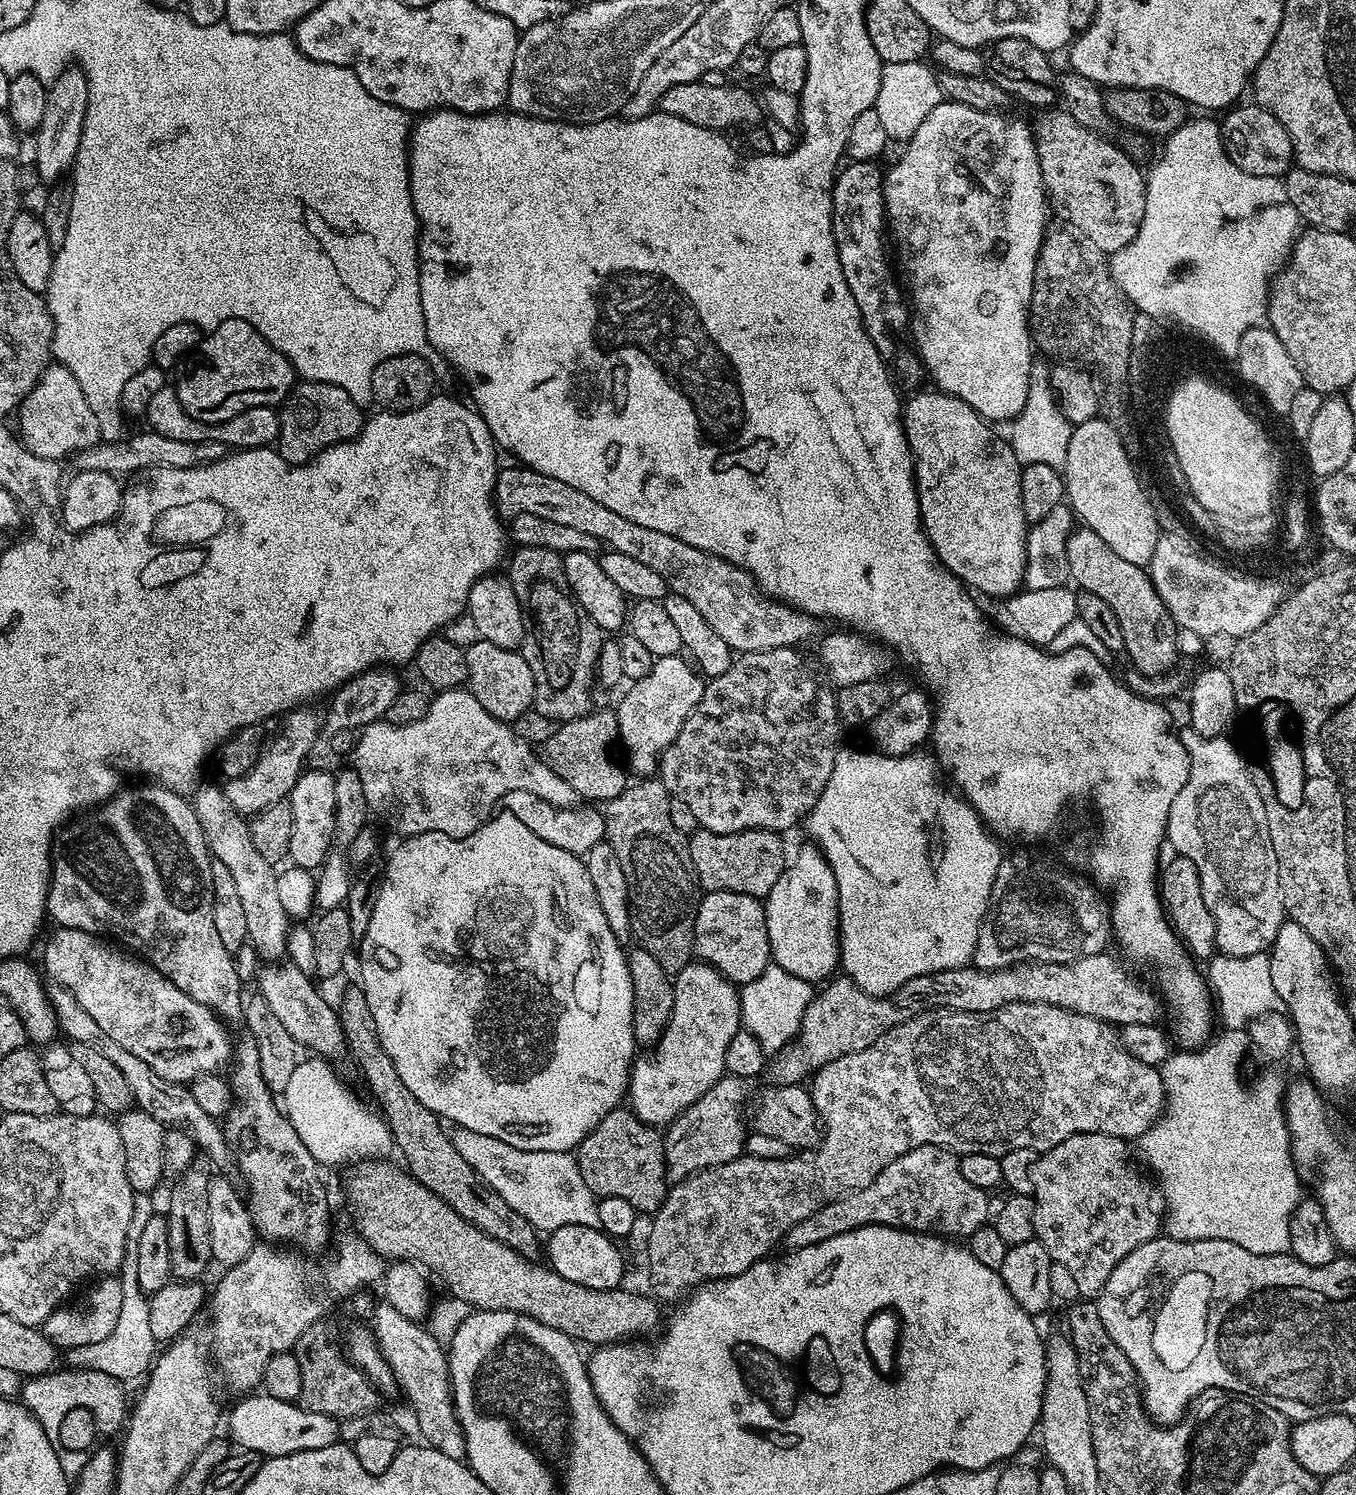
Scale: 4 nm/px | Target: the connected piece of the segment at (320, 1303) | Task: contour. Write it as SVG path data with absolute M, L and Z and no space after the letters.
M349 1230L349 1232L344 1232L340 1237L335 1237L334 1247L331 1249L332 1256L325 1255L323 1259L324 1261L321 1264L307 1264L306 1261L303 1260L305 1257L301 1255L299 1251L296 1252L287 1252L287 1247L277 1246L272 1242L257 1242L255 1246L250 1250L250 1254L246 1254L246 1258L242 1262L238 1262L232 1268L227 1269L223 1274L224 1277L221 1278L220 1282L216 1286L216 1290L211 1291L210 1294L210 1308L212 1304L212 1336L214 1339L220 1343L220 1368L218 1364L218 1372L224 1375L224 1380L229 1384L230 1387L233 1388L236 1392L248 1392L251 1388L259 1389L261 1387L263 1378L264 1378L264 1367L266 1366L266 1362L272 1359L273 1356L277 1356L279 1352L292 1352L296 1347L296 1343L298 1342L298 1338L302 1335L305 1330L310 1327L311 1324L317 1323L321 1319L320 1316L324 1312L324 1304L328 1304L331 1300L339 1301L341 1298L350 1295L352 1292L359 1292L361 1290L367 1289L368 1284L372 1284L381 1279L386 1271L386 1261L384 1257L379 1256L377 1252L365 1242L364 1239L360 1235L358 1235L355 1231Z

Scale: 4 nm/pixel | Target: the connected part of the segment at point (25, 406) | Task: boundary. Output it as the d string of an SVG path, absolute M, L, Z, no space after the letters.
M59 362L49 364L41 374L39 382L32 387L32 393L20 404L19 416L18 435L24 447L53 462L67 461L77 452L101 442L98 418L94 418L94 410L90 410L90 402L86 394L82 394L78 378L74 378L68 367Z

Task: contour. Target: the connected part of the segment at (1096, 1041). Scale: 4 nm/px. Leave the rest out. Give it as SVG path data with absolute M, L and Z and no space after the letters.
M1014 1003L1001 1008L1004 1012L1000 1009L989 1012L964 1012L948 1007L933 1008L894 1026L861 1052L846 1054L818 1069L811 1077L810 1091L823 1132L814 1150L797 1151L789 1155L787 1160L759 1160L742 1154L738 1159L726 1162L722 1166L705 1168L703 1172L695 1172L685 1180L673 1183L669 1187L667 1198L664 1199L664 1205L651 1217L652 1229L648 1232L648 1284L652 1287L651 1295L660 1302L680 1299L683 1301L686 1294L699 1288L701 1284L714 1280L729 1280L731 1276L742 1274L750 1266L765 1259L771 1253L768 1251L775 1244L779 1245L785 1234L794 1226L798 1226L798 1222L802 1222L802 1218L810 1218L814 1210L822 1210L822 1206L840 1200L847 1192L857 1192L859 1188L870 1186L872 1179L887 1164L894 1162L892 1156L898 1158L918 1146L933 1144L939 1148L949 1148L960 1156L991 1152L999 1152L1004 1156L1014 1150L1034 1150L1039 1154L1049 1152L1054 1146L1058 1146L1058 1142L1066 1142L1066 1138L1074 1134L1087 1132L1120 1136L1123 1140L1132 1142L1146 1134L1146 1130L1154 1127L1163 1116L1166 1097L1159 1067L1138 1062L1138 1058L1134 1058L1134 1054L1130 1054L1124 1048L1124 1043L1120 1041L1120 1033L1113 1025L1049 1004Z

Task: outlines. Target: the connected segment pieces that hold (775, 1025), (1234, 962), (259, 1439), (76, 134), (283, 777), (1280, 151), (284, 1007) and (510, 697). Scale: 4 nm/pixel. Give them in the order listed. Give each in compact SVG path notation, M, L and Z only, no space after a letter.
M768 963L766 970L754 978L754 982L743 985L740 994L740 1023L743 1031L754 1034L765 1054L777 1054L795 1040L802 1026L803 1014L814 995L813 981L803 980L782 966Z
M1265 952L1244 956L1227 956L1224 953L1219 953L1213 956L1207 963L1206 979L1216 1001L1219 1021L1221 1018L1225 1029L1245 1029L1251 1021L1264 1013L1279 1011L1283 1007L1281 999L1278 998L1278 992L1274 989L1274 984L1271 981L1269 958L1270 954Z
M299 1406L268 1407L272 1408L236 1408L229 1416L227 1413L229 1432L227 1435L237 1449L258 1452L261 1457L271 1458L289 1456L302 1450L322 1450L322 1446L337 1443L338 1424L332 1417L305 1412Z
M69 66L55 77L54 83L48 88L46 110L42 114L42 122L34 133L36 139L36 161L34 167L41 181L56 182L60 176L69 171L80 155L80 139L82 126L86 118L88 105L88 79L84 69Z
M311 707L292 709L283 717L284 729L276 741L269 743L258 758L258 762L244 776L233 776L223 785L226 798L241 814L255 814L269 808L274 802L285 799L294 790L314 742L320 733L321 713L311 712Z
M1255 102L1233 107L1221 121L1221 136L1227 156L1240 170L1255 177L1283 177L1294 162L1292 143L1285 127Z
M268 962L260 972L258 994L270 1006L270 1010L282 1022L301 1049L309 1048L309 1053L317 1057L333 1058L345 1055L343 1028L337 1016L337 1009L324 1001L324 996L312 985L313 977L298 970L291 962Z
M480 639L464 649L464 657L468 671L466 687L474 694L474 698L478 698L478 702L482 702L482 710L486 710L486 714L495 720L511 722L535 705L534 673L530 671L523 651L494 646L494 642Z

